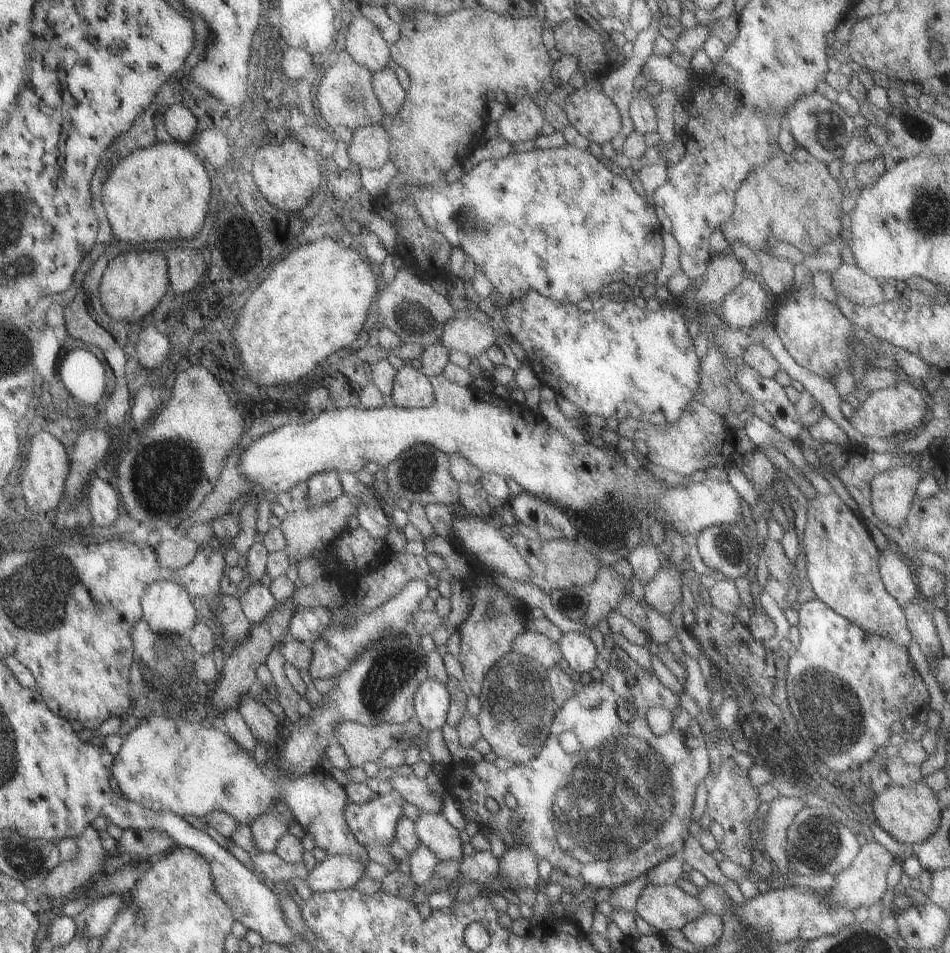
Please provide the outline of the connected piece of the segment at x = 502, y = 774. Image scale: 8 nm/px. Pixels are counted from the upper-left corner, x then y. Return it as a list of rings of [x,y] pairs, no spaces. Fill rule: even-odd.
[[[615,646],[609,653],[607,670],[602,672],[601,678],[593,679],[587,686],[574,691],[556,712],[541,750],[529,761],[505,770],[497,770],[493,763],[483,759],[473,766],[451,761],[444,768],[444,787],[465,822],[473,821],[480,828],[484,826],[497,832],[505,848],[517,842],[526,844],[539,861],[547,860],[552,868],[559,869],[566,877],[576,878],[581,886],[594,886],[596,889],[611,890],[627,884],[665,858],[678,854],[688,835],[695,788],[708,776],[709,756],[704,732],[698,722],[678,705],[677,694],[665,688],[652,671],[637,666],[622,648]],[[619,702],[633,706],[635,712],[631,722],[619,720]],[[653,706],[662,706],[673,712],[671,728],[659,736],[653,735],[645,722],[645,714]],[[564,730],[573,732],[579,750],[564,752],[561,749],[557,738]],[[505,794],[515,798],[517,805],[513,810],[505,806]],[[487,798],[497,802],[497,810],[487,810]]]

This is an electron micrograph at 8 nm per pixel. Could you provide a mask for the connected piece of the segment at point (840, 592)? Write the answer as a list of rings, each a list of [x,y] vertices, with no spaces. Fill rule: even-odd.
[[[815,493],[811,500],[806,500],[805,525],[801,548],[805,556],[805,578],[811,586],[815,599],[819,599],[827,608],[836,612],[850,623],[859,626],[865,632],[871,632],[875,636],[887,638],[901,648],[907,648],[911,644],[912,636],[907,630],[905,614],[902,607],[887,594],[880,579],[877,567],[878,550],[869,535],[864,521],[856,512],[847,508],[836,494]]]

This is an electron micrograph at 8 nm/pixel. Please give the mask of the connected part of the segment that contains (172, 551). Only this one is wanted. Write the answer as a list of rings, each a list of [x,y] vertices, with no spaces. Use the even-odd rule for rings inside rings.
[[[180,537],[179,540],[159,540],[152,548],[159,566],[170,570],[183,568],[201,548],[191,539]]]

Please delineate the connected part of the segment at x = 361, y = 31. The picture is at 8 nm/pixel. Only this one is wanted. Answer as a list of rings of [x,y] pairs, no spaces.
[[[358,13],[347,26],[344,49],[359,66],[367,68],[370,73],[385,68],[390,61],[388,44],[381,38],[379,30]]]

